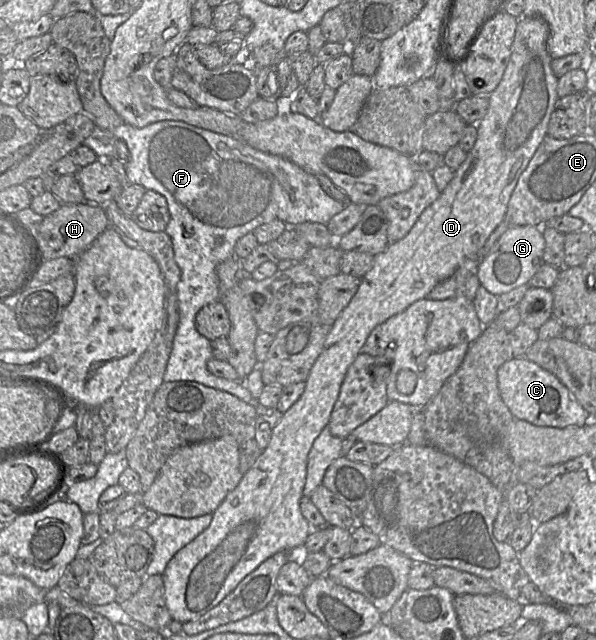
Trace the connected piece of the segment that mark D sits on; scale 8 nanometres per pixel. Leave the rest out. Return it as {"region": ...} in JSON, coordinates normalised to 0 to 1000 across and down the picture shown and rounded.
{"region":[[[879,25],[869,28],[854,98],[846,111],[837,133],[820,148],[819,173],[812,184],[799,195],[802,213],[794,231],[784,239],[782,248],[770,259],[770,263],[762,267],[760,280],[750,292],[740,298],[737,308],[706,333],[683,367],[663,380],[653,381],[643,394],[628,398],[624,419],[606,434],[606,442],[599,456],[554,511],[544,536],[544,545],[520,577],[515,592],[510,595],[512,608],[503,622],[480,644],[475,645],[470,659],[456,673],[455,686],[448,698],[440,703],[438,711],[431,716],[424,728],[408,741],[399,758],[378,777],[366,794],[356,802],[356,814],[352,820],[319,848],[304,856],[282,878],[272,897],[272,905],[275,911],[275,933],[279,947],[290,969],[307,975],[334,967],[346,956],[366,945],[416,897],[426,892],[440,878],[458,869],[461,864],[475,859],[488,861],[490,872],[493,872],[503,864],[503,861],[510,859],[512,845],[520,831],[525,828],[503,795],[503,781],[508,777],[508,763],[513,753],[517,709],[527,688],[552,661],[560,631],[567,623],[570,606],[584,573],[602,555],[614,530],[631,509],[641,506],[654,495],[678,486],[696,470],[715,466],[720,456],[735,442],[753,434],[780,405],[804,403],[804,392],[810,388],[817,373],[832,355],[846,344],[856,308],[867,289],[872,273],[884,263],[901,231],[919,208],[921,189],[936,155],[936,122],[931,119],[924,106],[926,89],[923,88],[918,75],[918,64],[923,55],[921,41],[913,30],[903,25]]]}

